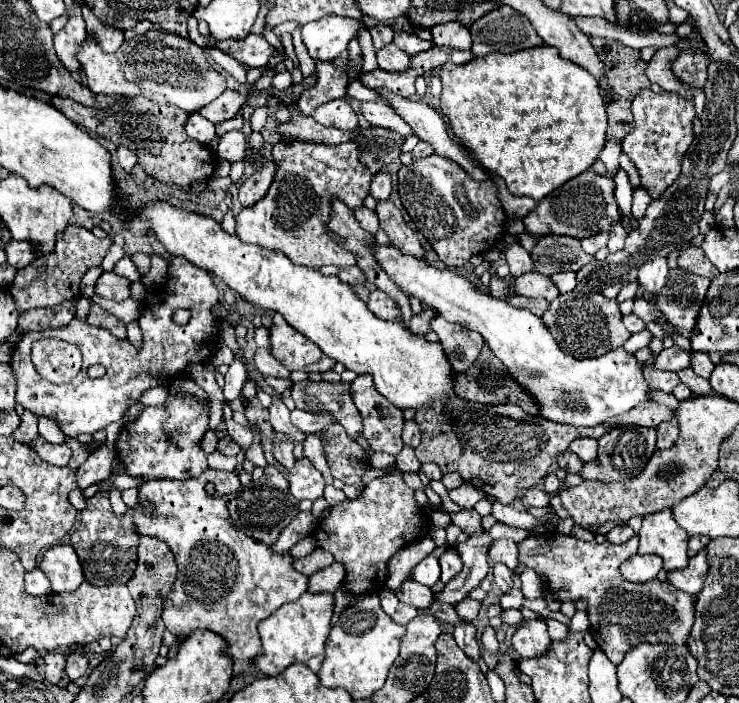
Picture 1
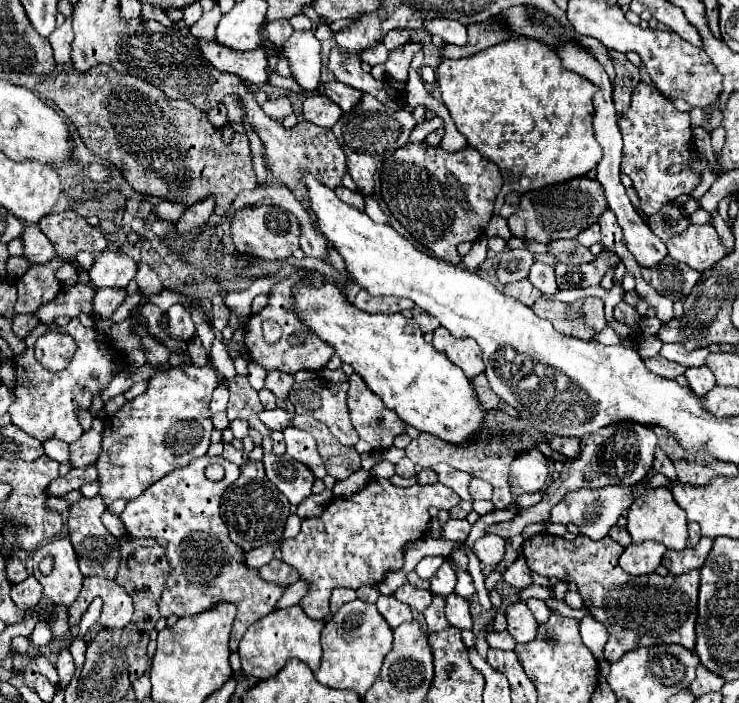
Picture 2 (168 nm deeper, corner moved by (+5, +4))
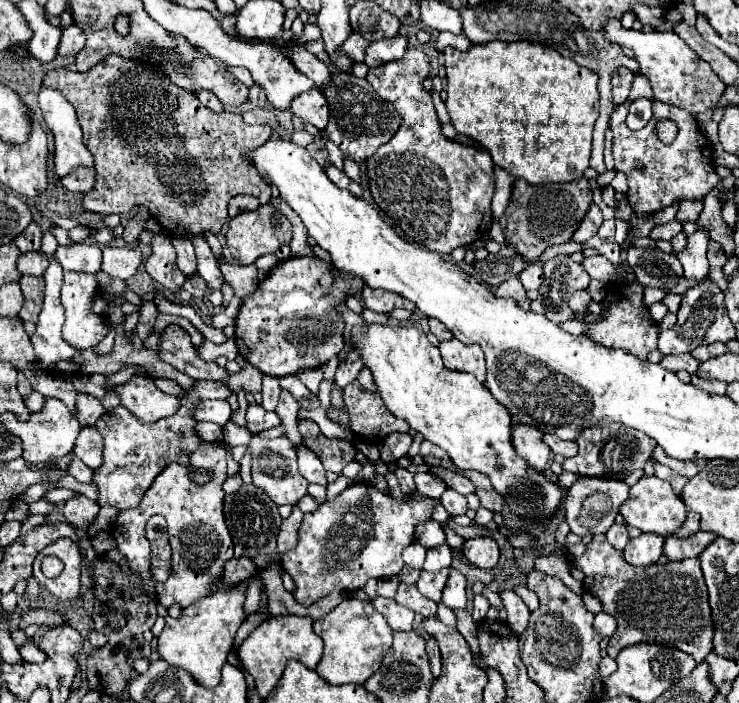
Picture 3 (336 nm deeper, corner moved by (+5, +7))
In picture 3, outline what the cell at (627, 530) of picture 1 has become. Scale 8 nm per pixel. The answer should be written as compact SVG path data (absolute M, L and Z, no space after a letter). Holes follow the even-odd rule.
M612 525L608 529L608 533L606 533L606 539L608 539L608 543L612 547L622 551L626 547L626 543L628 543L628 529L626 529L626 525Z

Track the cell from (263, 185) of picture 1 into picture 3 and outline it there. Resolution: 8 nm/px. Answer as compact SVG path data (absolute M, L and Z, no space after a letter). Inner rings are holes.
M236 195L228 203L230 217L234 217L234 215L238 215L242 211L256 211L256 209L258 209L258 199L252 197L252 195Z

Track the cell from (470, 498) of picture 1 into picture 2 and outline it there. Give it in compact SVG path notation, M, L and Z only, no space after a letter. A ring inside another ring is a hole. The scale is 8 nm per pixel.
M372 478L360 492L352 498L334 498L326 510L316 518L302 520L302 530L296 538L282 542L282 560L300 572L300 578L310 582L308 594L300 600L300 606L310 618L324 620L330 612L330 594L334 588L352 588L358 590L364 584L376 586L382 576L390 570L398 570L402 566L402 548L410 540L418 540L428 530L428 508L446 508L450 510L460 502L460 496L448 486L436 482L430 486L408 486L398 488L386 478Z

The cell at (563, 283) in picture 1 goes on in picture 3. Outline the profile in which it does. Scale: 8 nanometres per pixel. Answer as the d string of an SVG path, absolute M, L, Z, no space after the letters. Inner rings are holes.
M532 263L528 265L520 275L518 275L520 283L524 285L526 291L530 289L538 289L542 285L542 279L544 279L544 273L542 273L542 265L540 263Z

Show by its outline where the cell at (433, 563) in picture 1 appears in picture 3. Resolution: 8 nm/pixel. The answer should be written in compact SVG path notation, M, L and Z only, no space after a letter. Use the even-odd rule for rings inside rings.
M444 543L440 547L428 549L426 561L424 561L424 571L440 571L440 569L450 567L450 563L452 563L452 549Z

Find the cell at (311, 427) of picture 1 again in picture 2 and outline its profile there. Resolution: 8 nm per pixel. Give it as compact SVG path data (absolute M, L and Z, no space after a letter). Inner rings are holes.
M274 408L274 410L264 410L258 416L270 430L284 430L288 426L292 426L292 418L294 414L286 408Z

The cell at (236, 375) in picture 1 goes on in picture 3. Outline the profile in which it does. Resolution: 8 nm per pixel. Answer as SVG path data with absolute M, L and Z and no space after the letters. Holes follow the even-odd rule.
M204 399L200 401L200 405L196 405L192 417L196 417L196 421L212 421L218 425L224 425L230 419L232 411L228 401L220 401L220 399Z

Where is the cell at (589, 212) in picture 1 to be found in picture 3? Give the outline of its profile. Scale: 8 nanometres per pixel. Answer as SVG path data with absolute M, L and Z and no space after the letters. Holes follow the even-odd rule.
M516 179L512 187L512 199L500 217L500 227L506 237L506 245L516 249L520 257L528 263L538 263L540 255L550 245L560 245L572 239L582 217L586 215L592 203L592 191L588 179L572 183L548 183L548 185L530 185L524 179Z

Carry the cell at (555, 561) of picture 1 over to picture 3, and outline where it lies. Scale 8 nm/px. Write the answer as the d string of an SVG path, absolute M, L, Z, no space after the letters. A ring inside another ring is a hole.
M596 535L594 543L586 547L584 555L572 563L574 567L580 567L584 571L584 589L592 595L602 599L602 611L612 615L618 621L618 629L612 635L606 651L610 657L616 657L624 647L636 645L636 643L662 643L676 647L688 655L694 657L696 663L702 663L708 653L712 653L712 637L714 637L714 623L712 613L708 605L708 589L704 585L700 561L684 559L684 561L670 561L670 563L656 563L650 567L632 567L624 561L622 551L614 549L604 535Z

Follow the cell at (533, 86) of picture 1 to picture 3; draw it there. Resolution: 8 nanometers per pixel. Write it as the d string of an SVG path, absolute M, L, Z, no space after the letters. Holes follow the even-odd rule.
M490 41L484 45L472 45L468 51L454 51L454 47L446 47L444 49L444 57L446 57L446 75L448 75L448 85L446 85L446 107L448 107L448 115L452 119L452 125L456 127L458 133L472 137L474 141L478 141L490 155L492 161L506 169L510 175L514 177L522 177L532 185L540 185L540 183L566 183L566 181L574 181L580 179L584 175L584 171L588 169L588 161L590 161L590 149L592 149L592 131L594 131L594 121L598 119L598 77L596 73L576 65L576 61L570 61L568 57L562 57L560 53L556 53L556 49L546 47L546 45L538 45L538 43L530 43L530 41L514 41L514 43L504 43L504 41Z

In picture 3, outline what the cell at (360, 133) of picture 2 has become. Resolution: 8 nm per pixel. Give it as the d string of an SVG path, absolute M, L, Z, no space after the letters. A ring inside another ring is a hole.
M328 63L328 69L332 73L332 85L326 85L322 89L330 107L330 121L326 133L330 141L334 141L342 149L344 155L352 157L356 163L364 163L370 155L376 153L380 145L390 141L390 137L400 127L400 115L390 103L386 103L374 93L366 79L358 79L350 73L344 73L332 63Z

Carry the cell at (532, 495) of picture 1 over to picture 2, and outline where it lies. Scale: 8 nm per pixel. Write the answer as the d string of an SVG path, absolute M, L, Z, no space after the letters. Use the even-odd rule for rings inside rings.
M540 450L522 452L510 464L510 488L516 496L534 494L544 490L548 480L548 460Z

